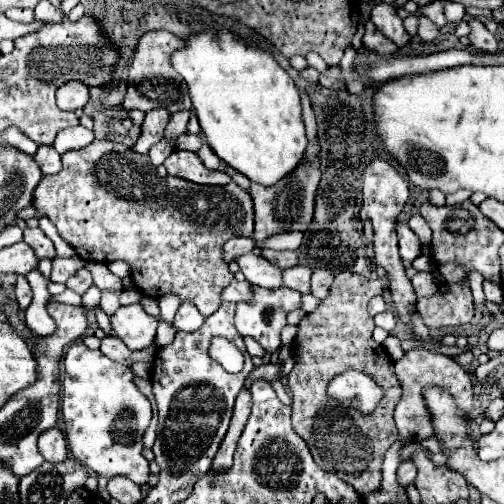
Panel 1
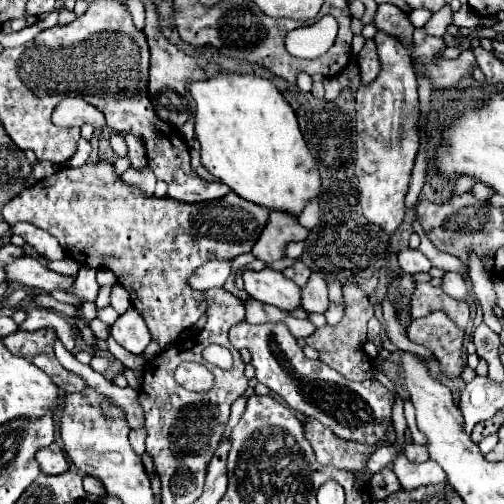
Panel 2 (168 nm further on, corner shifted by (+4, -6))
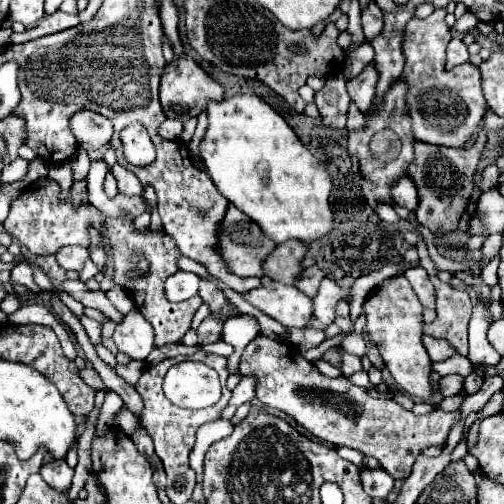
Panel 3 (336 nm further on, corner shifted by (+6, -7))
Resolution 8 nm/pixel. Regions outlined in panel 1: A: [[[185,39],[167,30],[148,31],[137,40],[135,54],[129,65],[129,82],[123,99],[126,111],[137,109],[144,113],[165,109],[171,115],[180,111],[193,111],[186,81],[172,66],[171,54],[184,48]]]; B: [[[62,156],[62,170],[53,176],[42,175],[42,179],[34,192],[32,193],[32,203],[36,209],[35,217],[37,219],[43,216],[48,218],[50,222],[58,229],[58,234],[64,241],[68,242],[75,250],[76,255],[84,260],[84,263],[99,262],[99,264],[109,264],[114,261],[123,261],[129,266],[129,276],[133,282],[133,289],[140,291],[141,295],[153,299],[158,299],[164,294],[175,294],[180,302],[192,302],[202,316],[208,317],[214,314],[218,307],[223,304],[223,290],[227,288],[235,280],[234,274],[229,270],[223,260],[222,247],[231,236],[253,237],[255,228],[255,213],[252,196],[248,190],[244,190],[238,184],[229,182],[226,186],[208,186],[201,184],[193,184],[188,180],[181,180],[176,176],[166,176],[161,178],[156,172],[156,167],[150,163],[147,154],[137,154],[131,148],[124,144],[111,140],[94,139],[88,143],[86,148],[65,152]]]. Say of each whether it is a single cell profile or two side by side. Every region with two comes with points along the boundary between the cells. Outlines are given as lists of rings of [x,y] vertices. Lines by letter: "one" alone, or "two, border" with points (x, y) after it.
A: one
B: one

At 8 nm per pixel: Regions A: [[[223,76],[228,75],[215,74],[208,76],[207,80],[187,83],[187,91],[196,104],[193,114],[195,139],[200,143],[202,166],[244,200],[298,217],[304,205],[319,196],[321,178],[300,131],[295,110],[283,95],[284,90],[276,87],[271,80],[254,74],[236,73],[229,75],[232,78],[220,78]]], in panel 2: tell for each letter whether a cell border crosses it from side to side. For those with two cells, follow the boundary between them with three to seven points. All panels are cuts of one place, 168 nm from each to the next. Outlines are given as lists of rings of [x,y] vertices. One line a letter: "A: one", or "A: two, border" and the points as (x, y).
A: one

